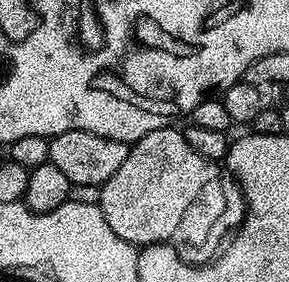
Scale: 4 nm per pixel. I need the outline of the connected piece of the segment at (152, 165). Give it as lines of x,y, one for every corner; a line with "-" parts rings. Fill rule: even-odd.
169,127
150,131
129,148
126,163
122,163
122,167
118,167
114,175
110,175
106,184
100,186
100,210
104,212
106,223
110,223
114,235
126,239
131,245
143,247
171,242
186,209
190,207
194,199
198,198
202,187
206,186
206,183
210,182
214,176
212,169
214,169
213,162
198,155
198,151
194,151
194,147
186,143
184,134
179,128
176,130
176,127

